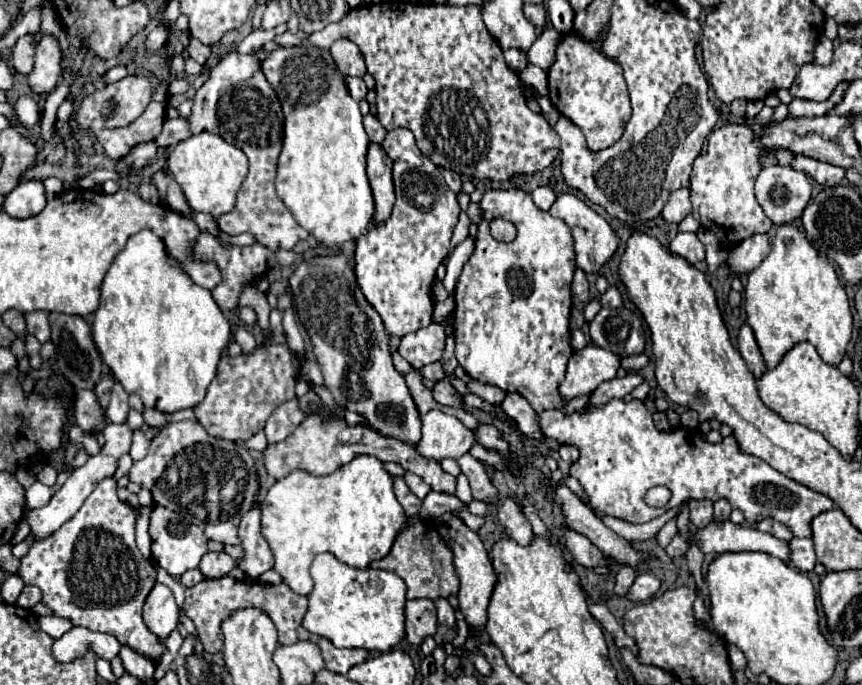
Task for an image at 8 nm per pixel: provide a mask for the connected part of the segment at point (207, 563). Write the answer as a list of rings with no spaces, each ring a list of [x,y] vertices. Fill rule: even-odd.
[[[209,551],[209,553],[205,553],[203,559],[201,559],[201,565],[199,565],[199,569],[203,571],[203,575],[207,579],[225,577],[233,567],[235,567],[235,561],[225,551],[219,551],[219,553]]]

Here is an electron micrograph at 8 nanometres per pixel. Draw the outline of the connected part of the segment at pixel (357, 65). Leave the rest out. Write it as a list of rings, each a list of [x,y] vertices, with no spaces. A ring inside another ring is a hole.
[[[339,39],[331,45],[331,55],[343,75],[353,75],[353,77],[363,77],[367,73],[363,55],[359,47],[349,41],[349,39]]]

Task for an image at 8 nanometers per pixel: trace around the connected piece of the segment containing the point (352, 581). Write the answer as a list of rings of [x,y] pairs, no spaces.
[[[321,553],[311,563],[315,581],[309,593],[309,609],[303,627],[329,639],[335,647],[363,647],[367,651],[391,651],[405,637],[405,581],[393,571],[355,569],[341,563],[333,553]]]

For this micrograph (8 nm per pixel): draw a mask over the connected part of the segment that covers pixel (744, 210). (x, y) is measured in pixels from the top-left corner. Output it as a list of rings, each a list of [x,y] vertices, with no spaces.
[[[735,123],[721,125],[709,135],[707,151],[699,155],[693,163],[693,175],[691,175],[693,217],[703,227],[711,229],[725,247],[733,247],[755,233],[767,233],[773,227],[773,221],[763,213],[753,193],[755,177],[761,171],[759,163],[761,155],[771,153],[781,165],[791,165],[795,157],[791,151],[785,151],[781,147],[765,151],[757,135],[759,133],[755,133],[749,125],[735,125]]]

